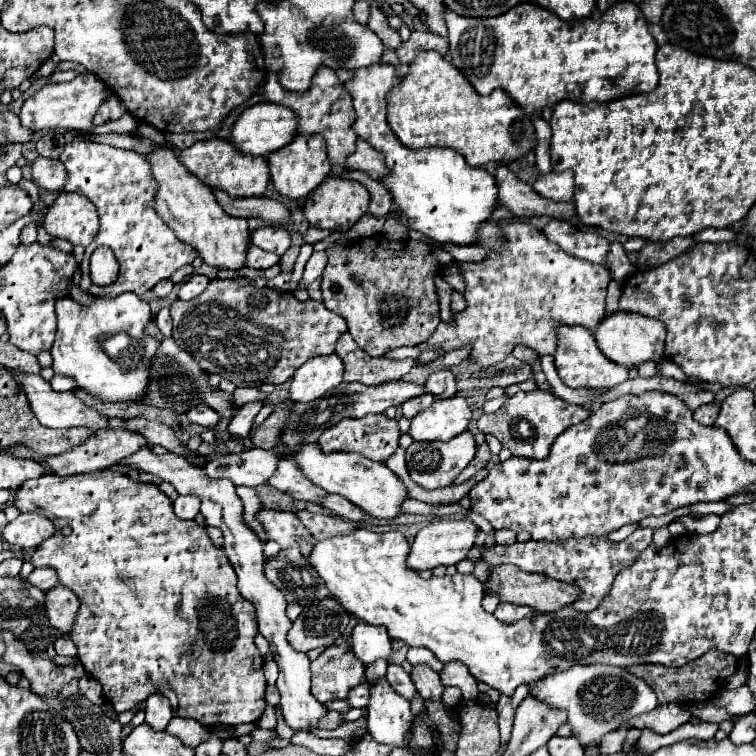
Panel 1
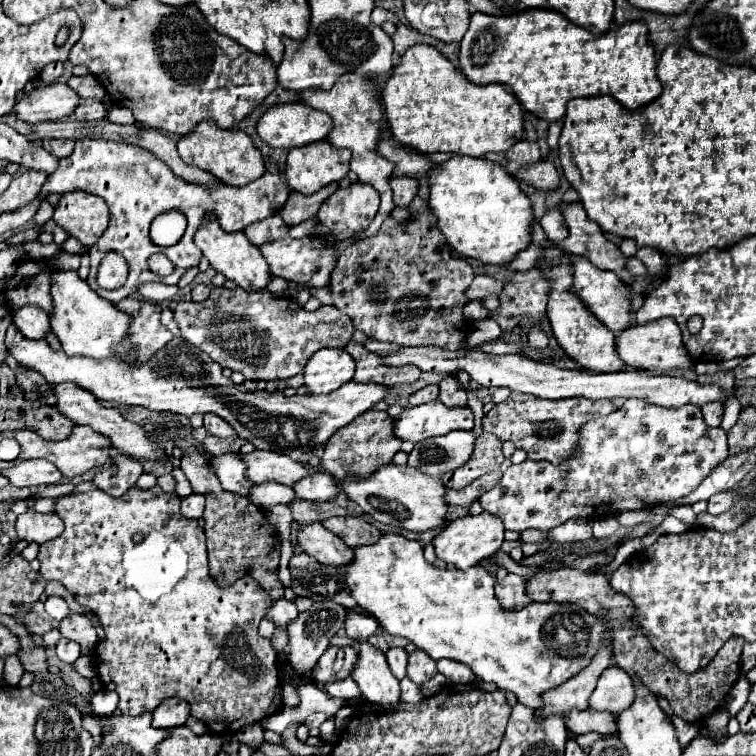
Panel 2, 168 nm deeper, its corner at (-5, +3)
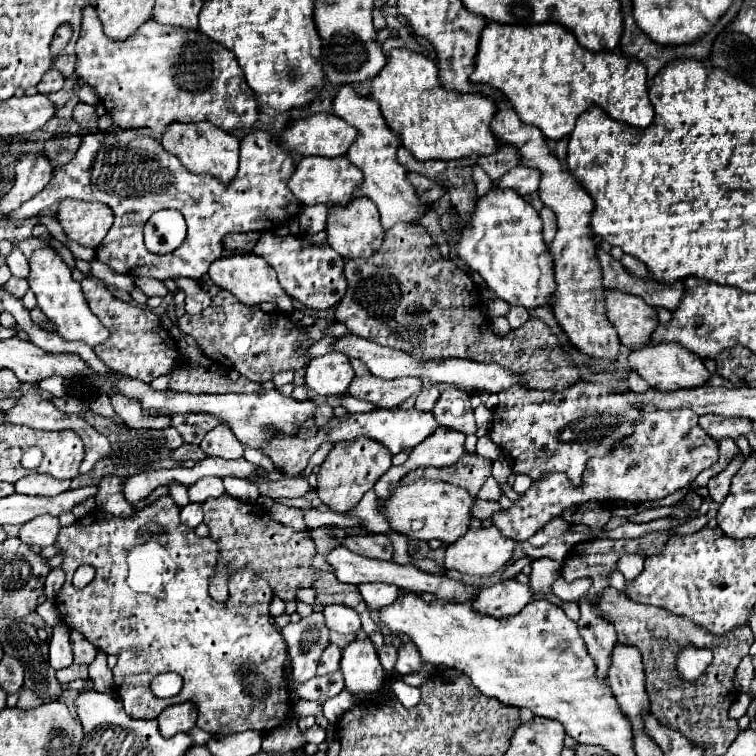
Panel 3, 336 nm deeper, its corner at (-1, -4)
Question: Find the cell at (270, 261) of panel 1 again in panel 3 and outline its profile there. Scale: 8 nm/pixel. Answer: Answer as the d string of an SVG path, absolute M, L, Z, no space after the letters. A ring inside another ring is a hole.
M267 231L261 233L261 239L257 241L253 253L267 259L277 271L281 287L293 299L297 297L297 301L301 301L309 309L335 307L345 295L345 287L347 287L347 279L343 275L345 261L341 259L341 255L337 255L337 251L329 247L325 231L315 235L297 235L297 237L293 235L281 237L277 233Z

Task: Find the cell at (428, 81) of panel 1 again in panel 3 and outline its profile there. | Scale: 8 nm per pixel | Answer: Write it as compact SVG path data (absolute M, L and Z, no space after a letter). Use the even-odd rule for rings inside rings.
M393 49L387 65L373 79L369 97L381 105L387 125L401 135L405 149L419 161L491 155L497 149L497 141L489 129L495 115L495 101L483 95L459 95L443 89L437 81L437 65L421 53Z

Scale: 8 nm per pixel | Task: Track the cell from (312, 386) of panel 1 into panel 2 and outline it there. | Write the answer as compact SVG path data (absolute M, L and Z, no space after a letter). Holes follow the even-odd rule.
M341 348L317 350L305 370L305 386L311 394L329 394L353 378L355 360Z

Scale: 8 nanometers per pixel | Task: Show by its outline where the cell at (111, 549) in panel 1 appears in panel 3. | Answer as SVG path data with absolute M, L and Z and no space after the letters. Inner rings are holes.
M161 497L157 503L135 511L135 515L129 519L103 515L84 516L71 527L61 529L55 545L65 557L61 569L67 573L65 585L55 597L61 619L69 629L79 631L97 649L117 657L117 665L113 667L115 689L125 705L127 715L133 719L157 719L165 707L181 701L193 701L199 709L199 727L213 735L231 735L247 729L269 733L287 721L291 711L291 697L287 681L283 677L287 647L281 639L281 633L271 623L271 587L265 585L265 579L261 575L253 573L251 569L241 569L233 571L241 575L229 575L229 599L225 603L211 599L209 579L213 577L219 559L219 547L211 537L197 537L191 527L179 521L179 507L171 497ZM149 521L157 521L159 525L167 527L167 533L139 537L139 527ZM79 565L95 567L95 579L85 589L75 589L71 585L73 573ZM167 671L179 673L183 677L181 693L169 701L157 699L149 689L151 679Z

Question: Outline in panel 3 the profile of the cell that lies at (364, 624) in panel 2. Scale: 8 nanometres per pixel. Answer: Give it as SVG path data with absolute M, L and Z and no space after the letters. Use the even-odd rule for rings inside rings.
M325 605L323 615L325 615L325 625L331 631L355 633L355 631L361 629L359 615L353 609L345 607L345 605Z

